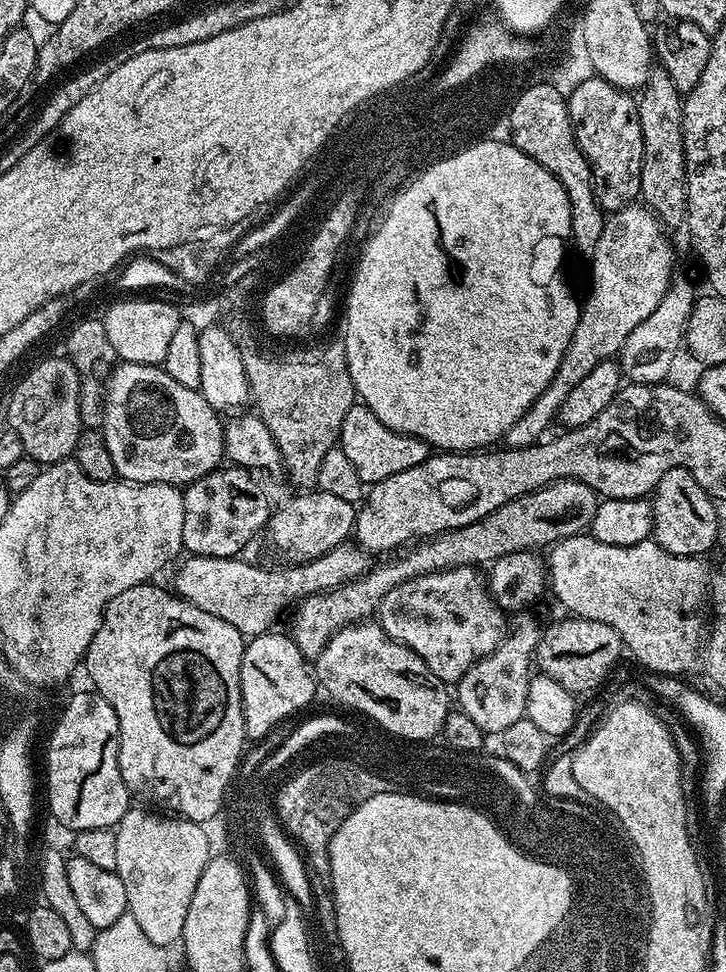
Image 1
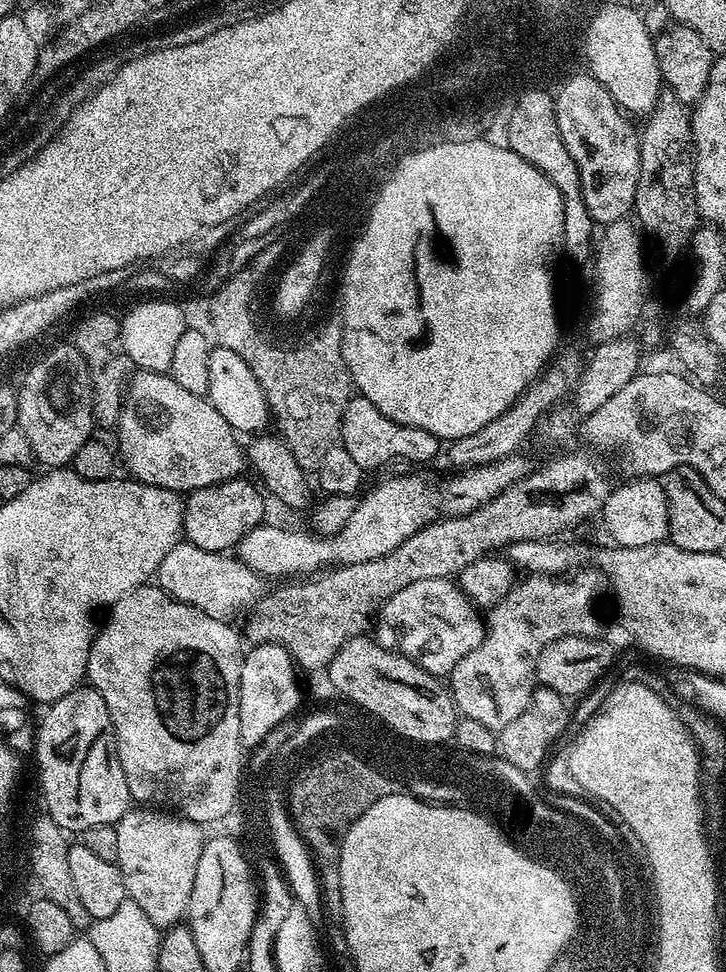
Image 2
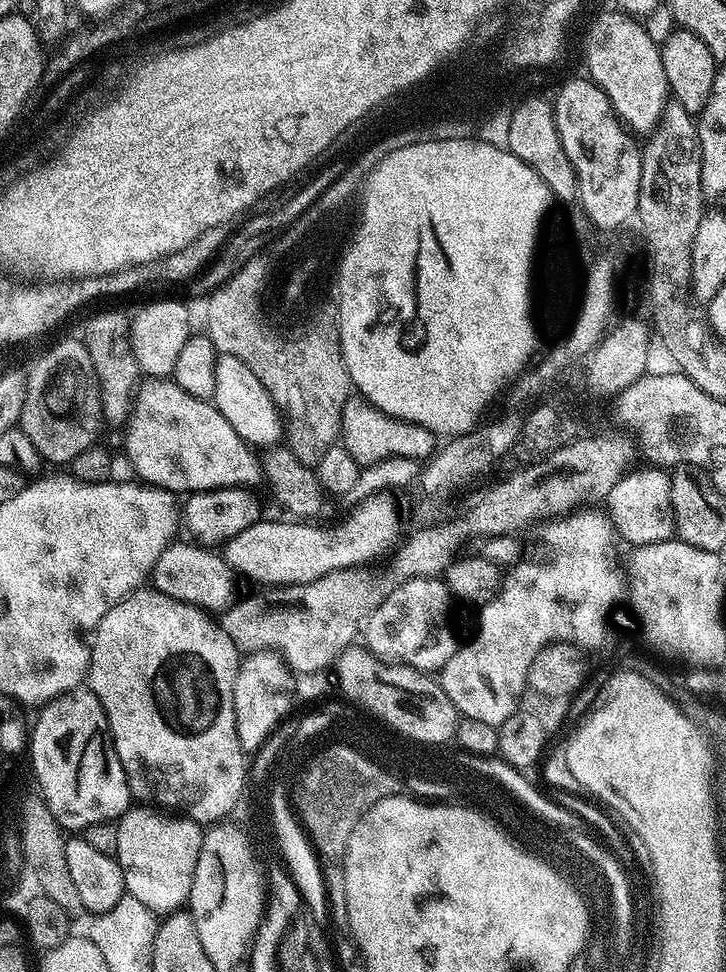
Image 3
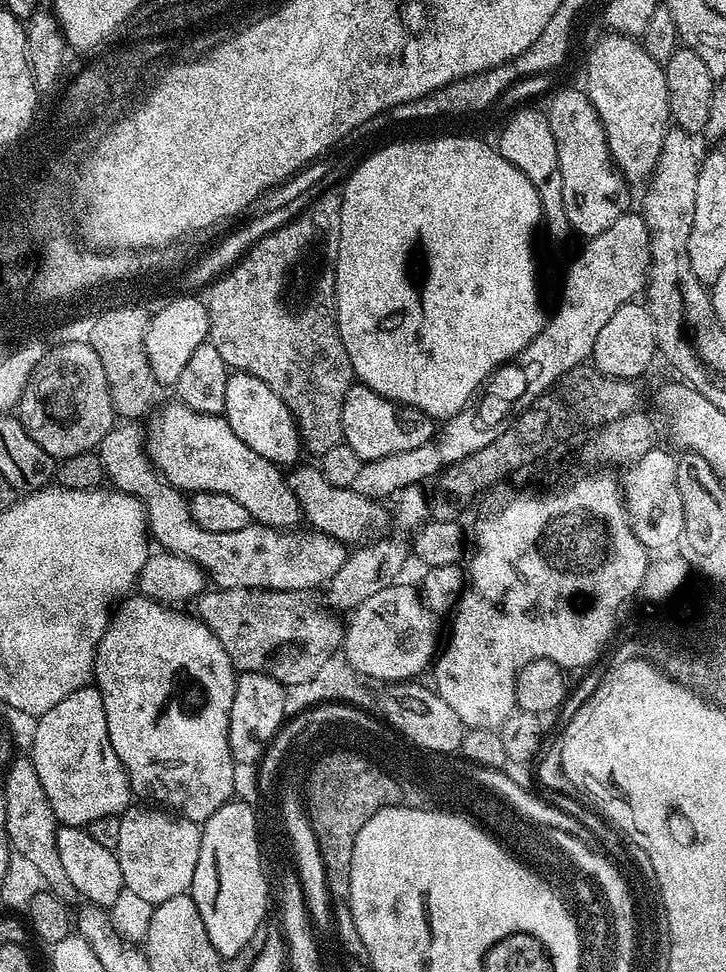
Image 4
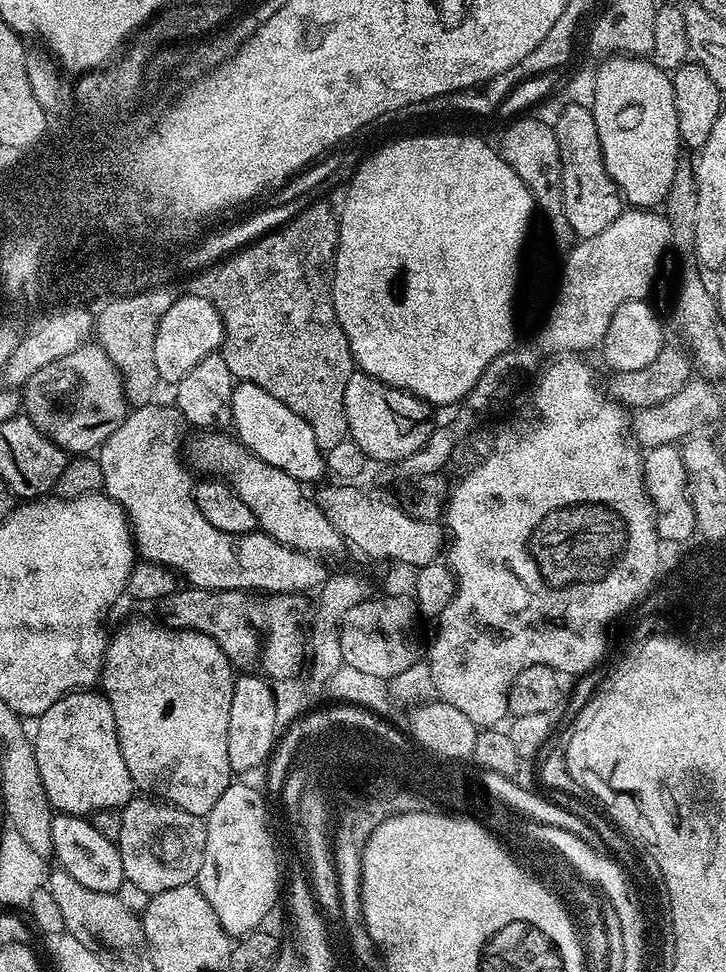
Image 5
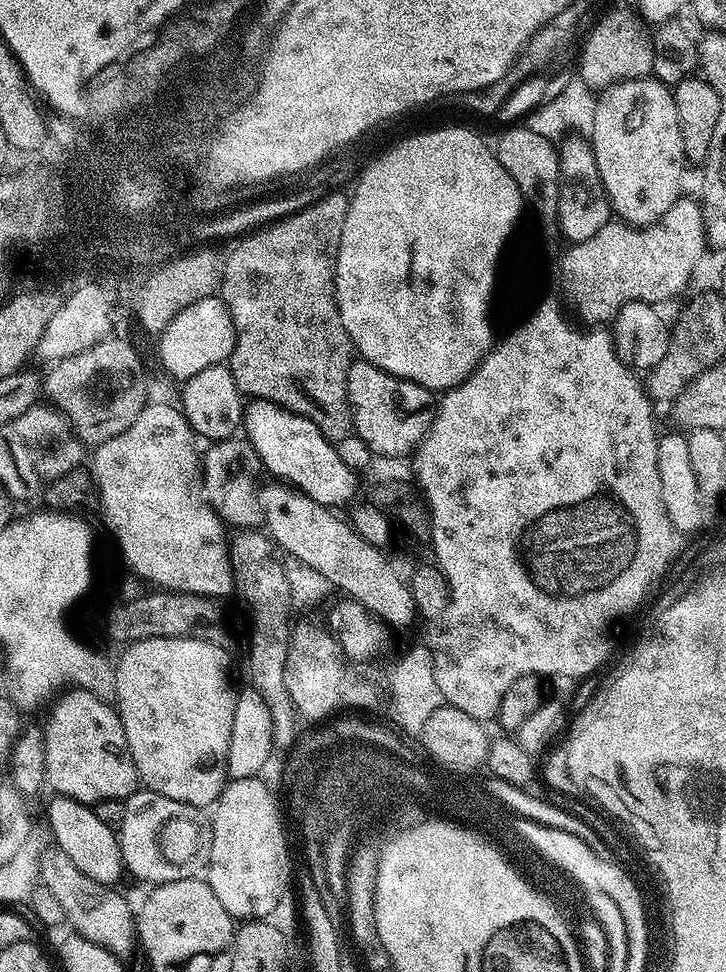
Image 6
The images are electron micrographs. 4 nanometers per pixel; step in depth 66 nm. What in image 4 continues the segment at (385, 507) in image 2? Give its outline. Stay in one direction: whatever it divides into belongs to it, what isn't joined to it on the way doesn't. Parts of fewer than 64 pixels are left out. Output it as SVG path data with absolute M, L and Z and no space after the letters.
M118 422L102 438L99 449L105 477L113 489L128 492L144 504L148 514L148 531L165 552L189 556L209 577L216 579L216 588L269 588L272 592L306 592L327 585L342 562L350 558L346 544L315 530L285 530L250 522L242 530L230 534L214 534L202 530L192 520L189 497L160 475L146 451L146 432L139 423Z

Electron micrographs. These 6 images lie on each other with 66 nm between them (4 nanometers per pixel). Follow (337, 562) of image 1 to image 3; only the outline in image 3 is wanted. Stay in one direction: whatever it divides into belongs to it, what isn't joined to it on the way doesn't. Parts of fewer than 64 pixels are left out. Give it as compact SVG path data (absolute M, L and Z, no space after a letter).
M196 542L169 544L162 554L158 554L158 562L152 568L151 587L157 588L170 598L178 598L187 604L194 604L205 610L223 610L228 607L232 596L233 573L223 557Z

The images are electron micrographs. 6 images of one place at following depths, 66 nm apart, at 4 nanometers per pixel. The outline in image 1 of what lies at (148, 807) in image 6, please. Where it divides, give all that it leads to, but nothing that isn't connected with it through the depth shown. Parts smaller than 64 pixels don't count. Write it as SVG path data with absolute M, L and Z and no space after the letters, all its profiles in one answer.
M129 807L128 813L116 825L118 838L118 866L116 872L126 886L127 913L138 920L150 942L167 949L181 939L186 926L186 914L190 910L190 898L198 890L198 878L206 870L210 859L210 840L202 834L202 824L194 826L160 826L162 814L154 818L154 810Z

